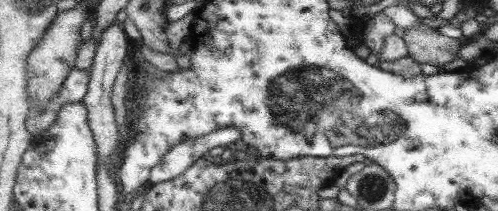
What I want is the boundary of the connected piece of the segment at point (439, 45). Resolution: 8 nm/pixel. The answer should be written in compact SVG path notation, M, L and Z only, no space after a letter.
M422 23L404 31L401 38L404 40L407 55L414 61L435 66L450 63L457 57L461 47L471 40L462 35L456 39L444 37L436 29Z

